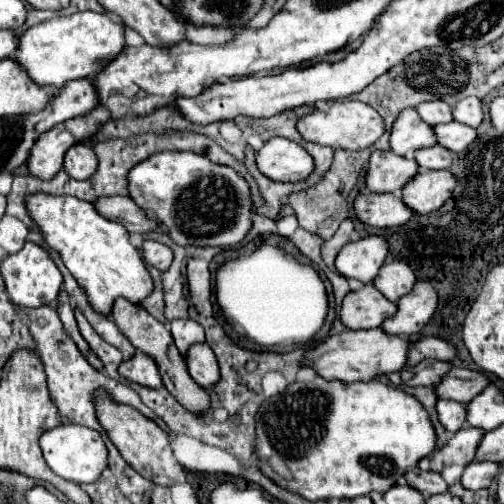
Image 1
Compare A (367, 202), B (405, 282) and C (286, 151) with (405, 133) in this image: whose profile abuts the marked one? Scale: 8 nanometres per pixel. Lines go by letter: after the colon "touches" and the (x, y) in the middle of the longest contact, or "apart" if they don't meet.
A: apart
B: apart
C: apart

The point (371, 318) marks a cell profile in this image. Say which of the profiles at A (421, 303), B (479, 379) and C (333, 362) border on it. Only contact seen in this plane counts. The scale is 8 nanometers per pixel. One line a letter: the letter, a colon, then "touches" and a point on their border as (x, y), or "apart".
A: touches (391, 315)
B: apart
C: touches (363, 329)

